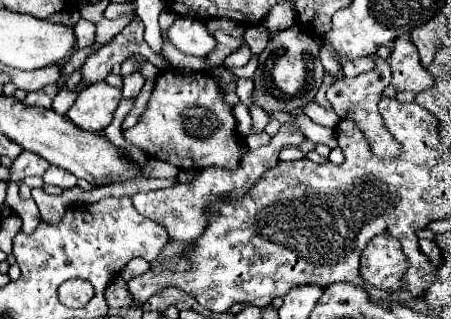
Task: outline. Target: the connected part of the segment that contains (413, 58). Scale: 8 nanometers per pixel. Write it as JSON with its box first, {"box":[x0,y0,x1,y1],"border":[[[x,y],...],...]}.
{"box":[387,39,433,91],"border":[[[395,39],[393,43],[393,51],[387,59],[387,63],[391,65],[393,71],[393,81],[391,85],[397,91],[425,91],[427,87],[431,87],[433,77],[427,69],[423,69],[423,65],[419,63],[419,55],[415,51],[415,45],[411,45],[409,39]]]}

